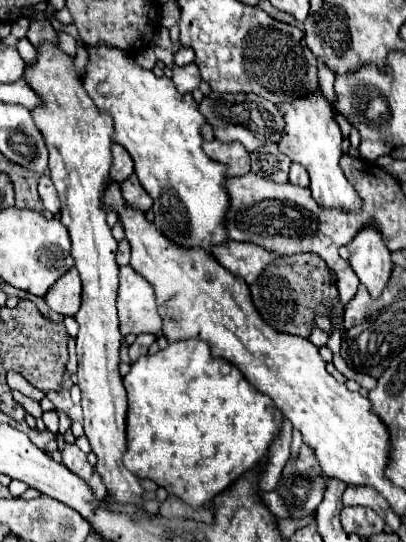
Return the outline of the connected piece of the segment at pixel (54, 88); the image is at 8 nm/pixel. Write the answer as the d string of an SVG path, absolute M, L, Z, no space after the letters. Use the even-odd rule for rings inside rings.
M41 42L37 48L35 62L23 72L31 90L39 96L41 104L31 110L37 130L43 134L49 150L49 170L61 202L61 222L67 226L75 258L75 268L79 270L83 282L83 304L75 314L79 322L77 334L77 356L79 356L79 388L83 406L83 428L97 454L95 470L101 474L109 498L123 504L137 504L141 508L143 488L139 478L133 476L121 462L127 448L125 440L125 416L127 416L127 394L123 380L119 376L119 346L121 332L117 320L117 282L119 268L115 264L117 242L111 236L111 228L105 222L105 212L101 210L101 196L109 184L111 166L111 134L113 120L107 112L99 110L87 96L79 74L75 72L73 56L65 54L53 42Z

